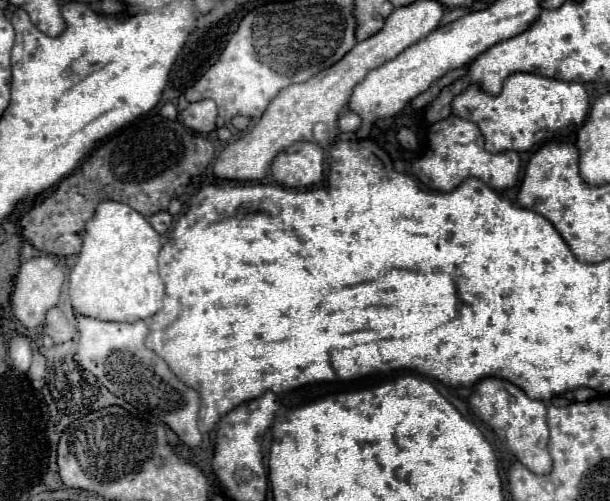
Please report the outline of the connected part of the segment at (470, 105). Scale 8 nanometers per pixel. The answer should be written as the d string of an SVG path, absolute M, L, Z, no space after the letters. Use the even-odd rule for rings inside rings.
M513 73L505 79L503 91L499 95L493 97L479 85L469 85L451 101L451 109L455 115L477 123L485 139L485 149L489 153L523 153L533 149L535 145L551 141L553 137L557 137L557 133L577 129L587 117L589 97L585 87L575 81L567 83L535 73Z

